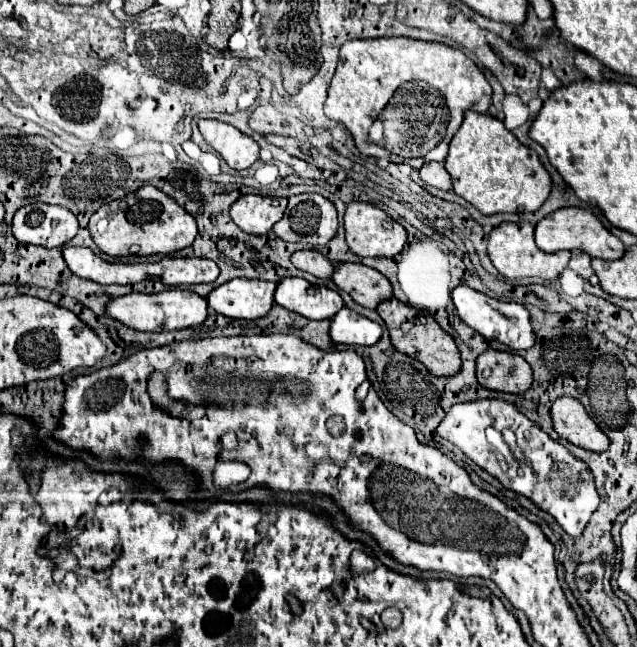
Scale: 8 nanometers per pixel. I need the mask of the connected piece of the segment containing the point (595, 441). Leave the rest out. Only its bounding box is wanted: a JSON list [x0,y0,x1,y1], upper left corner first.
[551,397,609,453]

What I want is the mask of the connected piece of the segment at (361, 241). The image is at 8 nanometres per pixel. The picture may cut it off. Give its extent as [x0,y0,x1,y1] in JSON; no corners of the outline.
[345,201,407,257]

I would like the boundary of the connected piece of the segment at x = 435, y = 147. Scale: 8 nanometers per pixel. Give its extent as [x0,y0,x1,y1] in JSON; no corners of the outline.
[325,37,491,169]

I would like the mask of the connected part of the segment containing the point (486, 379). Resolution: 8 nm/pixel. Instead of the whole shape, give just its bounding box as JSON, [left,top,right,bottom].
[477,349,533,393]

